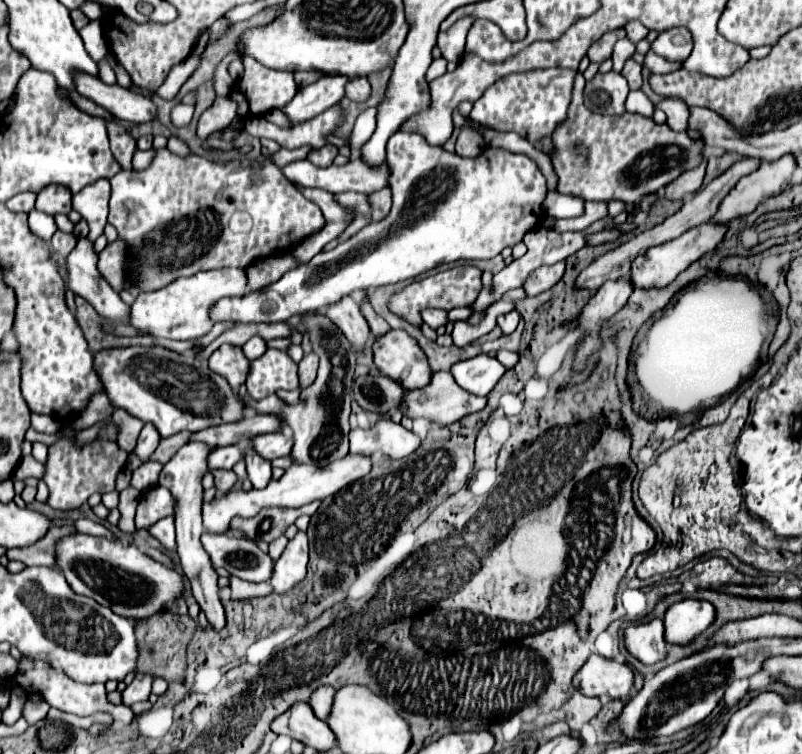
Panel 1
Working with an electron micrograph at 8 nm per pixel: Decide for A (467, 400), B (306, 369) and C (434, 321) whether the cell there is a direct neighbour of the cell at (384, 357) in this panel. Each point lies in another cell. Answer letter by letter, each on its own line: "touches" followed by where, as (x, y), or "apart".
A: touches (423, 386)
B: apart
C: apart

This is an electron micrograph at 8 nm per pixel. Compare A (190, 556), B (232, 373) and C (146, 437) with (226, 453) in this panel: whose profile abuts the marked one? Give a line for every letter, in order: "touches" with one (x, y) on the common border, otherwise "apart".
A: touches (206, 460)
B: apart
C: apart

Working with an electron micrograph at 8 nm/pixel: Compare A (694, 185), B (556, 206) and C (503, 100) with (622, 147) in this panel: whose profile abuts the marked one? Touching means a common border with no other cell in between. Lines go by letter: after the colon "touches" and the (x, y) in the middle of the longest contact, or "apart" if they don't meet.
A: touches (685, 171)
B: touches (570, 195)
C: touches (568, 107)

